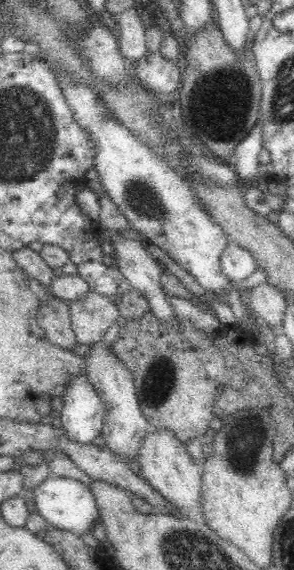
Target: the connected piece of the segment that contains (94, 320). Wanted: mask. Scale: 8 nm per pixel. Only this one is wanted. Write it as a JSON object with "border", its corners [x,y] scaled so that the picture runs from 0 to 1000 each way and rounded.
{"border":[[[303,512],[282,526],[241,530],[235,539],[241,568],[272,604],[344,598],[367,575],[415,565],[395,533],[323,512]]]}

